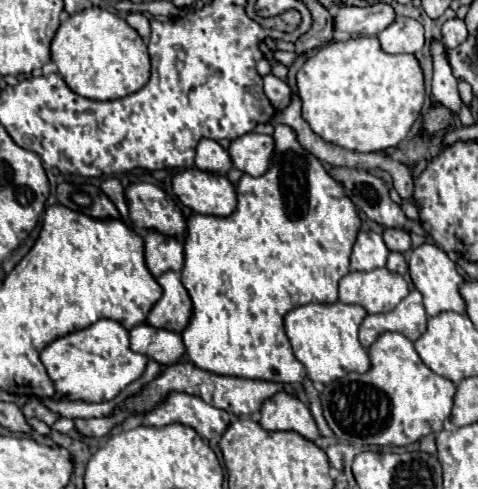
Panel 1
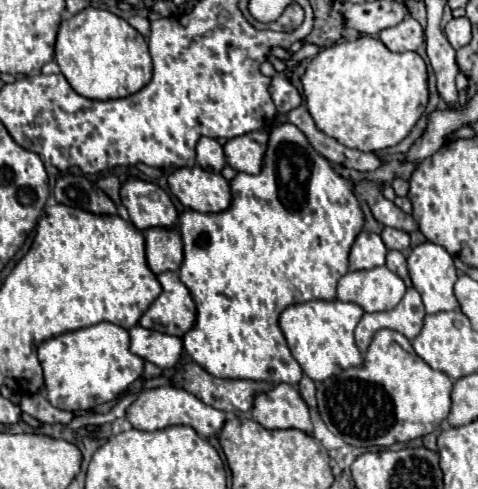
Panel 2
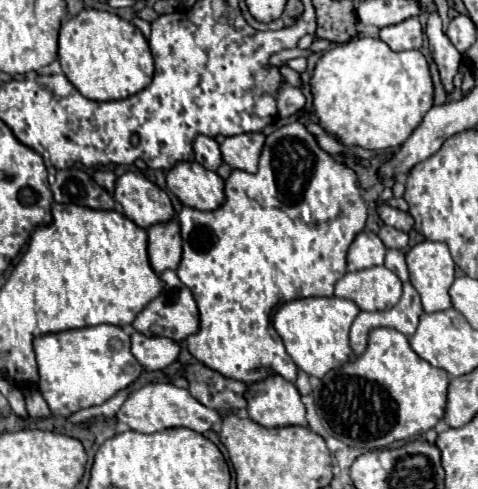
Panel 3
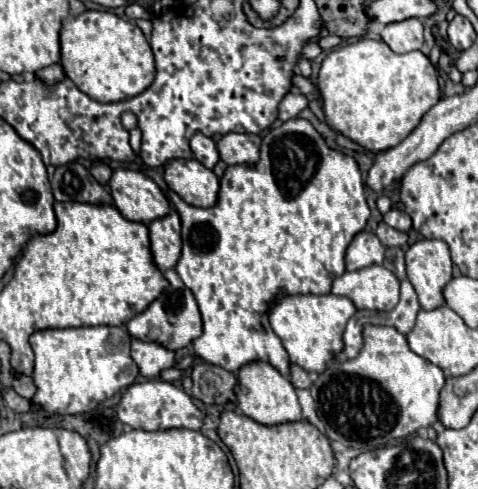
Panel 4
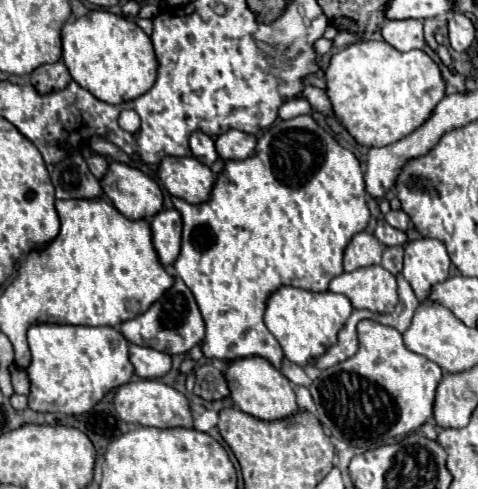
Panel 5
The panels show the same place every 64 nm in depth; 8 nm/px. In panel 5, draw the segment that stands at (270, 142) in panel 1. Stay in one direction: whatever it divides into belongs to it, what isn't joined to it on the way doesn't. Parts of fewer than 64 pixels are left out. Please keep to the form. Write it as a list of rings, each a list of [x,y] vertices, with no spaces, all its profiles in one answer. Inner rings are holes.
[[[228,130],[216,140],[216,150],[222,160],[246,160],[248,156],[254,156],[254,148],[256,136],[240,130]]]

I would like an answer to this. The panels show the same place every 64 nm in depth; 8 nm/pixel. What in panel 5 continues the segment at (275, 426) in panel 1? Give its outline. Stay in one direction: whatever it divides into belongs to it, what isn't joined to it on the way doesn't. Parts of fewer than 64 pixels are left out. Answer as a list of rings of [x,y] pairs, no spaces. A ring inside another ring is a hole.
[[[250,356],[250,358],[240,358],[228,364],[228,368],[224,370],[226,378],[228,378],[228,388],[230,388],[230,398],[234,400],[234,404],[258,418],[258,420],[282,420],[288,416],[294,416],[298,412],[298,404],[296,404],[296,394],[294,394],[294,386],[290,384],[290,380],[276,370],[268,360],[260,358],[260,356]]]

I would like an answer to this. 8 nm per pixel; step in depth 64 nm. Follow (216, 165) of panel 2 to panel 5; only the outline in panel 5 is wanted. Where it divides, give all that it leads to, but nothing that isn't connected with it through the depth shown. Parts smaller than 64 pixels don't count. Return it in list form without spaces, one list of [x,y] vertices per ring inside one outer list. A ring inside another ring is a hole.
[[[194,132],[190,136],[190,150],[192,150],[194,158],[198,158],[206,166],[212,166],[218,158],[216,148],[214,148],[214,140],[210,136],[206,136],[204,132]]]

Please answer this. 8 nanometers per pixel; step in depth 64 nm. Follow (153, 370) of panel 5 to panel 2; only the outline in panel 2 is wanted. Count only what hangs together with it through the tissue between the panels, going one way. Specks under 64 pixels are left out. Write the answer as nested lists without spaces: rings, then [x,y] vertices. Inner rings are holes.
[[[142,326],[130,330],[130,350],[140,358],[160,366],[172,368],[182,356],[182,340],[178,336],[168,336],[164,332],[154,332]]]

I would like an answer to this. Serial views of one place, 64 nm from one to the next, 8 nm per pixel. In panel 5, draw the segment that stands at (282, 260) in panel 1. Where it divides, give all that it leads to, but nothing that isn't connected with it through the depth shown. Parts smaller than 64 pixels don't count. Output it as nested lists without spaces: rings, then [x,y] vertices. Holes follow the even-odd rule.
[[[296,116],[272,124],[272,128],[260,136],[252,158],[226,162],[208,202],[188,204],[172,196],[172,204],[184,222],[182,252],[174,262],[174,270],[192,290],[202,312],[206,336],[200,348],[204,356],[222,362],[260,356],[278,370],[282,368],[284,352],[264,324],[268,298],[282,286],[326,292],[330,280],[344,272],[342,256],[350,238],[362,232],[370,220],[358,158],[338,146],[314,116]]]

